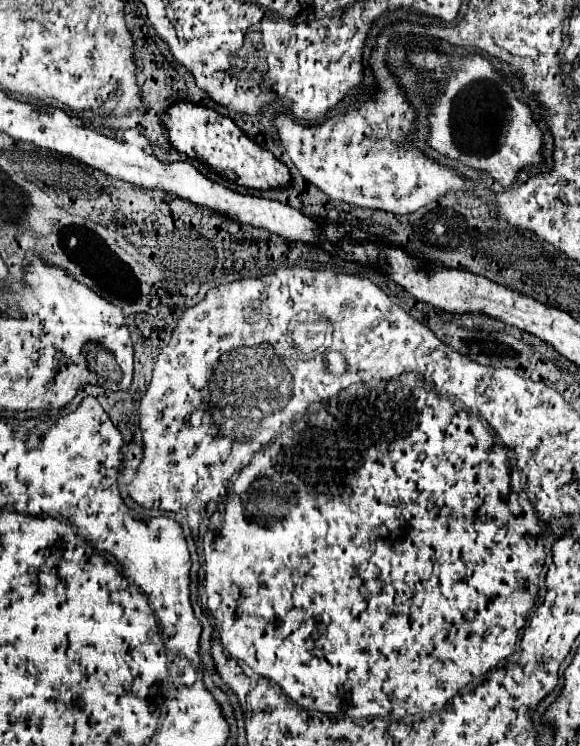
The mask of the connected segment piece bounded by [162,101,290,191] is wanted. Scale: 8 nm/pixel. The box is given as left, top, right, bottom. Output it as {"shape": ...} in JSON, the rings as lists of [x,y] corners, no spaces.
{"shape":[[[178,101],[164,111],[162,125],[172,149],[186,155],[188,159],[204,163],[210,171],[228,181],[260,191],[290,185],[290,171],[282,161],[278,161],[270,151],[248,139],[248,135],[230,117],[220,115],[210,107],[190,101]]]}

